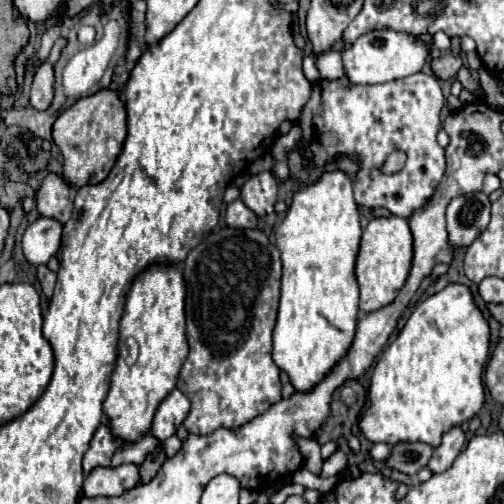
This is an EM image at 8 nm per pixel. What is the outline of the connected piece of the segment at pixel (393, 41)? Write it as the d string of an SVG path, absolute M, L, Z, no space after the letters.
M396 30L368 32L360 36L348 50L342 50L344 70L354 84L382 84L394 78L404 78L422 70L432 50L432 42L434 40L430 34L406 34Z

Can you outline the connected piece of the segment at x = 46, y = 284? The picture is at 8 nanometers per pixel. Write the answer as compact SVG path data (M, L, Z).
M40 266L38 268L38 280L42 284L42 292L46 294L46 298L50 298L54 284L56 284L56 274L52 270L48 270L48 266Z

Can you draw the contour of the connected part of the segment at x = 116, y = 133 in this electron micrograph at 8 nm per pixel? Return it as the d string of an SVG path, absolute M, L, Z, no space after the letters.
M100 90L90 98L82 98L64 110L54 122L54 142L64 156L62 178L66 184L80 188L106 180L126 136L126 112L118 90Z

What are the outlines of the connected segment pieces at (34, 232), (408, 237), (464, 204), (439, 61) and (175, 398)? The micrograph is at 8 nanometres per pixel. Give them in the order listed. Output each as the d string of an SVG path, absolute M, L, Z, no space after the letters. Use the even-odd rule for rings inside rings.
M38 218L30 224L22 236L22 252L32 266L48 264L48 260L58 252L62 236L62 224L48 218Z
M388 216L368 222L362 234L360 252L356 260L356 278L360 284L360 310L374 312L390 304L404 286L412 266L412 232L406 218Z
M484 192L456 196L446 210L448 244L452 252L468 248L490 222L490 200Z
M452 38L452 54L444 54L432 60L432 72L438 78L454 78L456 72L462 66L462 58L460 58L460 38Z
M174 388L158 406L154 420L152 420L152 428L150 432L158 438L158 440L166 440L172 434L176 434L176 428L184 422L184 416L188 414L188 398Z

